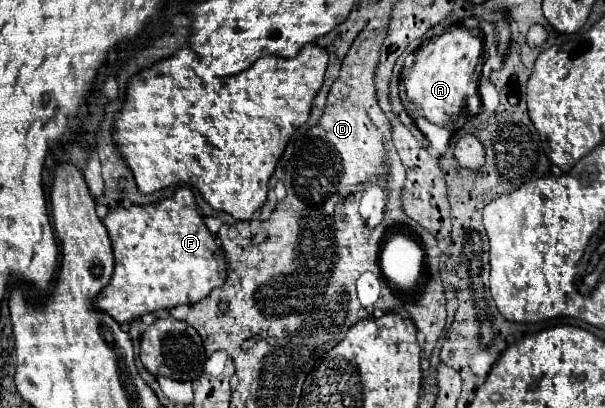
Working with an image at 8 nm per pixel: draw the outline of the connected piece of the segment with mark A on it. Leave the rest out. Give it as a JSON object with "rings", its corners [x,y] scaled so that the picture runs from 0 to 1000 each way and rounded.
{"rings":[[[767,61],[747,66],[727,91],[711,96],[688,135],[688,154],[668,179],[671,233],[691,257],[691,272],[721,306],[737,306],[767,272],[770,243],[787,228],[780,189],[793,154],[800,96],[793,71],[774,71]]]}

